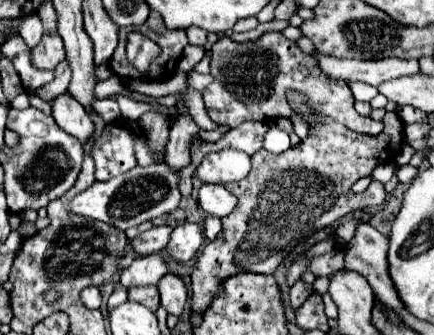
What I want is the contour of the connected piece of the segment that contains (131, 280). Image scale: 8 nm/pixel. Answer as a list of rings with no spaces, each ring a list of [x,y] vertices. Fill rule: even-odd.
[[[151,253],[147,257],[135,259],[121,273],[123,273],[123,285],[131,289],[131,287],[143,287],[143,285],[157,285],[159,279],[169,273],[169,267],[159,253]]]

